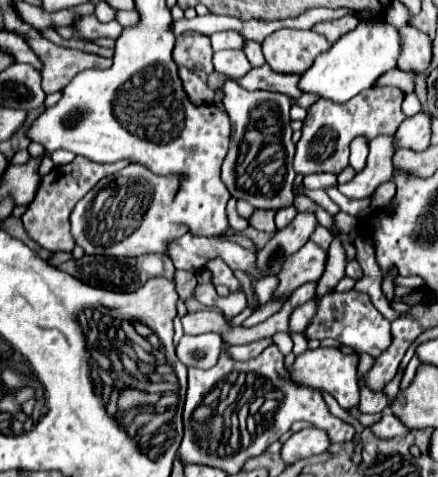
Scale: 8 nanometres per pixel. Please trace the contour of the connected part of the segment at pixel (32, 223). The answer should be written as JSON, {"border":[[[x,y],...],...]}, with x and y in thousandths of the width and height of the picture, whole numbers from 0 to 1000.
{"border":[[[174,327],[169,340],[119,352],[119,361],[91,377],[91,394],[87,394],[78,423],[50,449],[50,470],[55,470],[55,482],[64,486],[64,495],[114,528],[132,528],[132,524],[160,528],[169,520],[169,499],[160,491],[160,465],[155,465],[164,436],[224,377],[279,356],[292,344],[297,340],[288,340],[288,335],[260,340],[260,344],[224,344],[224,340],[196,335],[187,327]]]}

